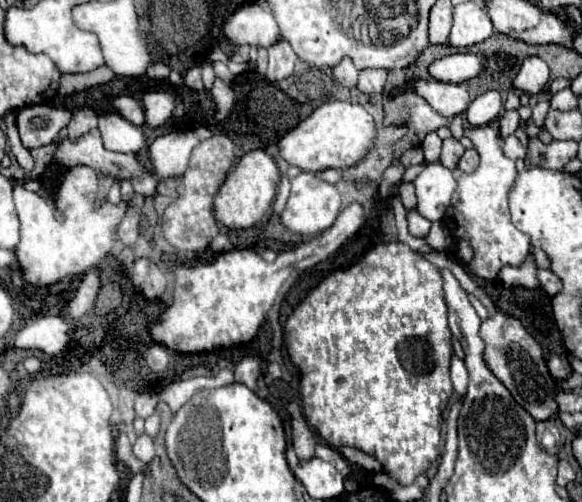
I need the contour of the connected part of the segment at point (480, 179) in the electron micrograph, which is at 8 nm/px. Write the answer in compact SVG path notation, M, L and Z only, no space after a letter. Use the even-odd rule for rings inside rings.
M481 126L481 128L469 128L465 130L465 136L473 142L473 148L479 152L481 162L475 172L465 174L455 170L453 176L457 180L457 188L451 200L451 206L445 212L443 222L451 230L455 238L467 238L475 250L475 256L469 264L469 270L473 276L483 280L493 280L501 266L519 266L525 256L529 254L529 236L519 232L509 218L509 206L507 206L507 192L511 190L517 170L515 162L505 158L503 154L503 138L497 128Z

